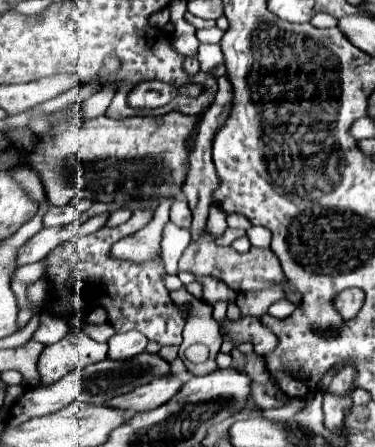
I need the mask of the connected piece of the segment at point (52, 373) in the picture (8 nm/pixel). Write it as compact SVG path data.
M70 329L70 333L58 343L46 345L38 359L40 383L50 385L62 379L66 373L104 361L108 345L96 343L80 329Z

